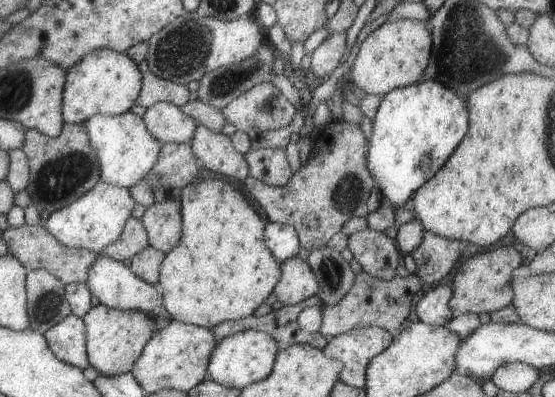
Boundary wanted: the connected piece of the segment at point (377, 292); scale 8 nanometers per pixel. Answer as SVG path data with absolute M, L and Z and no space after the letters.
M362 270L353 277L350 289L338 303L334 305L322 303L319 307L321 324L317 332L322 337L331 338L352 328L374 325L386 331L394 331L410 313L412 295L422 284L421 279L414 274L408 274L405 278L394 276L389 280L381 280Z

